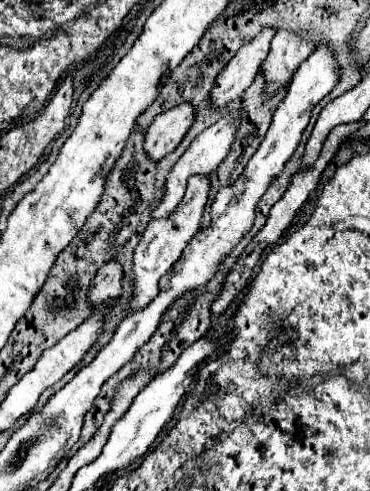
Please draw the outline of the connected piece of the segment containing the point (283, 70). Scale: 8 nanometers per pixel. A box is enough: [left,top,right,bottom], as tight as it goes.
[261,32,313,96]

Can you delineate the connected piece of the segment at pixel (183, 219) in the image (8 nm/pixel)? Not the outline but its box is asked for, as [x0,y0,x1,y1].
[129,176,209,314]

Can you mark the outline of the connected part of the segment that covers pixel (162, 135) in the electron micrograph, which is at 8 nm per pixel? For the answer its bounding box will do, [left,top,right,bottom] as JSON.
[143,104,193,162]

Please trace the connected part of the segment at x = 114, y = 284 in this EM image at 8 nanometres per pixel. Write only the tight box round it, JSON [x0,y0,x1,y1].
[89,260,121,306]

